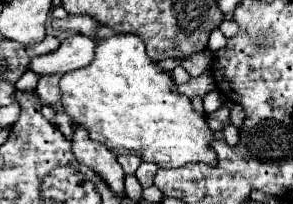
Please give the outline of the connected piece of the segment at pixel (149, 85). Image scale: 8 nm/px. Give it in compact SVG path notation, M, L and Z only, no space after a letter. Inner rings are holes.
M113 35L97 41L95 59L85 69L65 73L61 79L61 105L63 111L79 125L89 131L89 137L97 143L107 145L115 155L135 153L143 161L151 161L165 169L183 167L187 163L209 163L217 165L217 155L211 149L213 131L207 125L205 115L197 113L191 99L177 91L175 81L145 53L145 45L137 35Z

